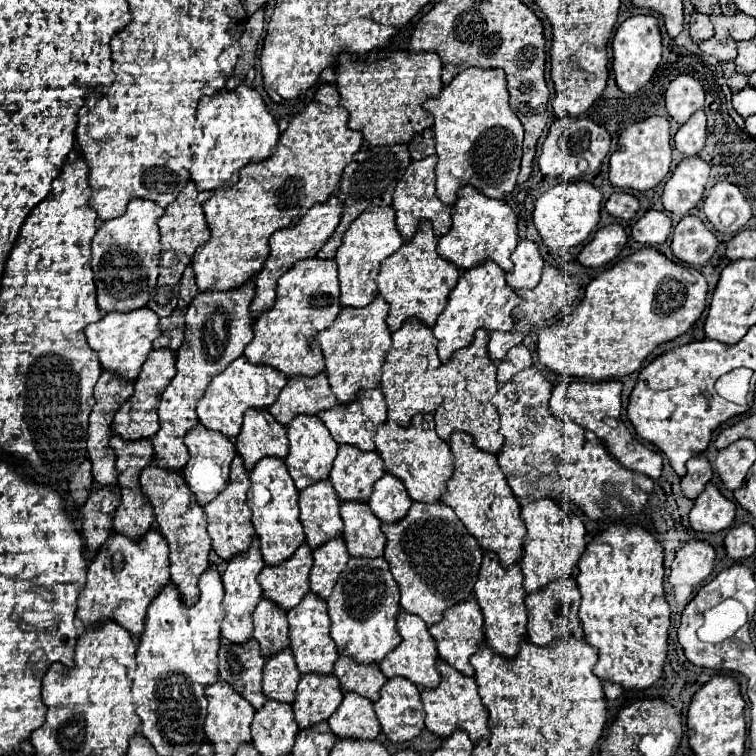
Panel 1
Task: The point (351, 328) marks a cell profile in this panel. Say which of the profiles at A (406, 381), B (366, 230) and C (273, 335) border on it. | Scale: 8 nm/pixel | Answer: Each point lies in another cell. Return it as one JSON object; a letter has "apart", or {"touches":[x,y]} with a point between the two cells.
{"A":{"touches":[384,358]},"B":{"touches":[359,307]},"C":{"touches":[318,340]}}

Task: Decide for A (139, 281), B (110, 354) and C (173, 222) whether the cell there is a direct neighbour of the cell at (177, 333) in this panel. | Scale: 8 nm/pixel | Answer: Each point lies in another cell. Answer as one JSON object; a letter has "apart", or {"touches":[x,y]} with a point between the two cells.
{"A":"apart","B":{"touches":[160,332]},"C":{"touches":[170,314]}}

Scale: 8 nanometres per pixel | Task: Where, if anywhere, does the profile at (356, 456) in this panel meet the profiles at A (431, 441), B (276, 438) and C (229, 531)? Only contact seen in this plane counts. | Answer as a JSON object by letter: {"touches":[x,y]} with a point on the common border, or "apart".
{"A":{"touches":[381,458]},"B":"apart","C":"apart"}

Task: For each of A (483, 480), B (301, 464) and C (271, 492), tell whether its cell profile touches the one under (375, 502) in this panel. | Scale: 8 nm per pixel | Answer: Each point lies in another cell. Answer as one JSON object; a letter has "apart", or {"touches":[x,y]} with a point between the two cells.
{"A":"apart","B":"apart","C":"apart"}

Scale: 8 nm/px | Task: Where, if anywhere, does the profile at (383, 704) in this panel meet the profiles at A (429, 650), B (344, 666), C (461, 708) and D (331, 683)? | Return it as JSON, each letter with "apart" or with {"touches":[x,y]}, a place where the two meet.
{"A":{"touches":[406,679]},"B":{"touches":[380,690]},"C":{"touches":[423,708]},"D":"apart"}

